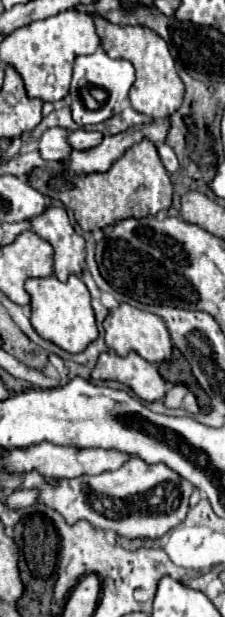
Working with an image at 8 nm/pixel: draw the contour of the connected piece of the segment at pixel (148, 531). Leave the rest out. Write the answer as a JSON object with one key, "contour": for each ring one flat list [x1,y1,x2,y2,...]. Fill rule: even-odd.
{"contour":[[132,456,122,468,112,470,112,472,104,472,98,476,78,476,78,478,60,478,56,486,52,486,40,472,32,470,26,474,20,474,22,484,20,490,30,490,36,488,38,490,38,498,36,502,60,512,64,516,64,520,68,524,76,524,76,520,86,520,90,522,94,528,98,530,112,530,122,538,128,540,136,540,136,538,162,538,170,528,178,526,188,512,188,498,194,490,194,486,190,482,184,482,174,470,170,470,164,464,146,464,142,458]]}

